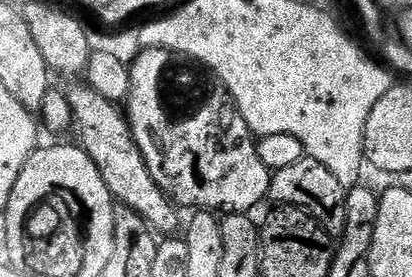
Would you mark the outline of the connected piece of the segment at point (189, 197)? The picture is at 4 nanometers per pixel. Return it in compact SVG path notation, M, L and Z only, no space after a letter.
M145 48L140 52L142 54L134 62L131 62L129 66L131 88L129 89L129 97L123 103L123 110L129 119L129 127L133 133L135 144L139 148L139 152L143 156L147 168L151 172L155 184L159 184L159 188L167 195L170 202L181 208L184 208L184 206L193 206L192 208L196 208L197 210L220 212L222 215L249 214L253 212L253 209L261 201L264 203L268 199L271 171L267 168L267 164L263 164L263 160L259 160L255 136L249 131L247 120L243 120L243 116L239 112L235 100L229 95L229 89L217 79L213 71L204 69L199 62L182 60L172 50L150 50Z

